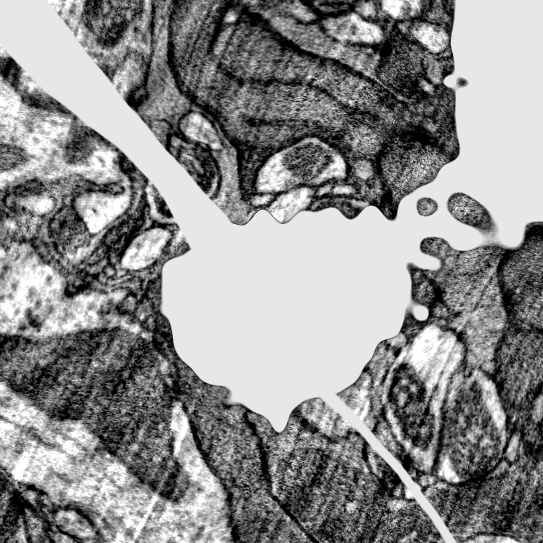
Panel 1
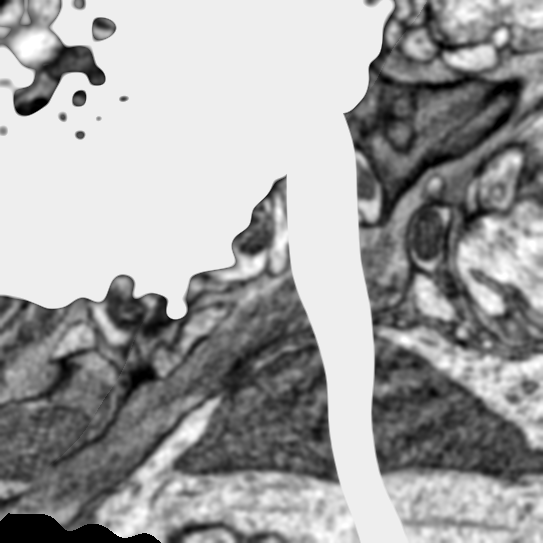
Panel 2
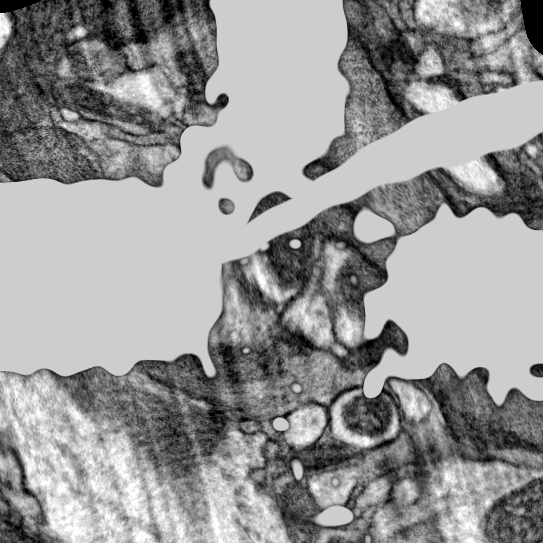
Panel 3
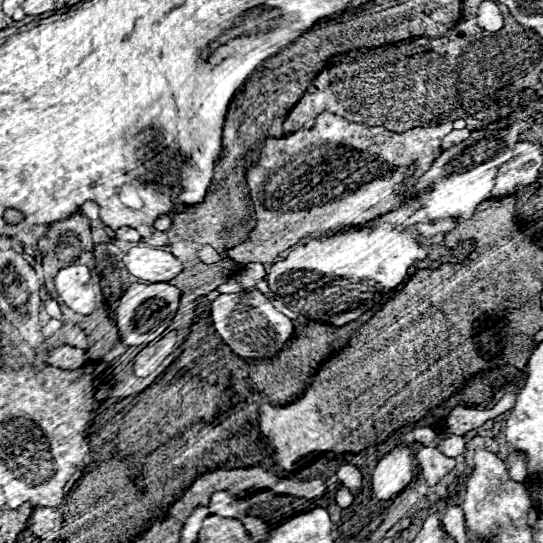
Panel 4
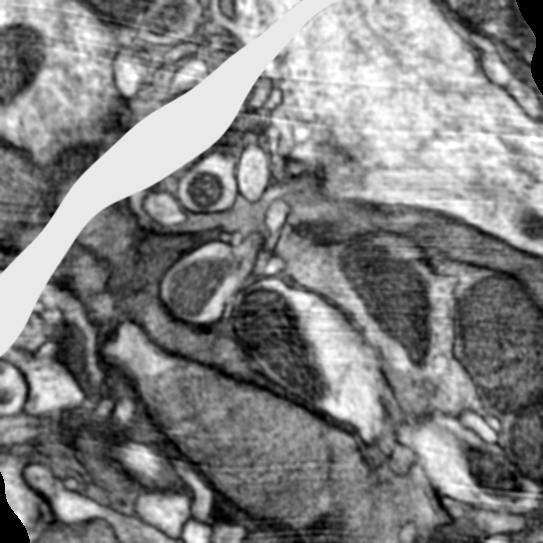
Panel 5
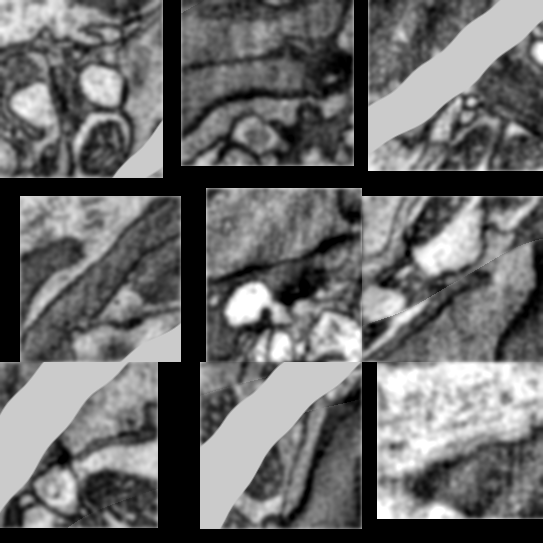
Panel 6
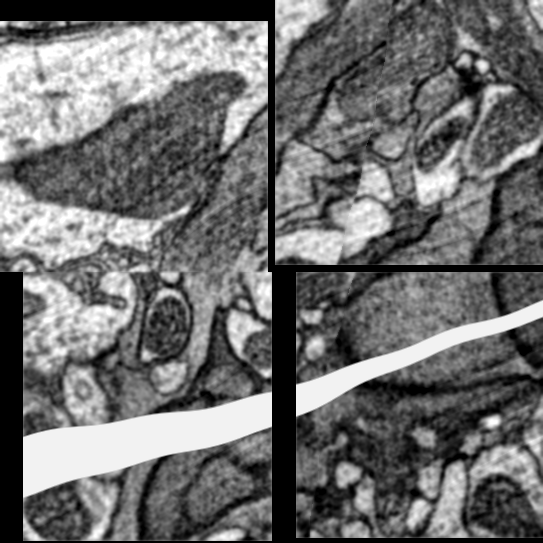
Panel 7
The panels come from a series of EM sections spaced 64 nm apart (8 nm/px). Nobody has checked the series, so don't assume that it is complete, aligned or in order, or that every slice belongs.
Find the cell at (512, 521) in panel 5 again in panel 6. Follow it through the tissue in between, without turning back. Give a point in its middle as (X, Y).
(523, 157)

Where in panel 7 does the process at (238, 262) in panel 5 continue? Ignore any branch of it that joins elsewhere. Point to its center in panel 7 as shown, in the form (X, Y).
(267, 351)

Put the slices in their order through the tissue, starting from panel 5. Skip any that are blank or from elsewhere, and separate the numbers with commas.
5, 4, 3, 6, 1, 7, 2

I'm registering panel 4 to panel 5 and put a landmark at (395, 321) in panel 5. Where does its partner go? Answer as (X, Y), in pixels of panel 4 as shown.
(346, 181)

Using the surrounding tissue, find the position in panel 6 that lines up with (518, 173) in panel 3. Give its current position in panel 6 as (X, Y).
(231, 348)

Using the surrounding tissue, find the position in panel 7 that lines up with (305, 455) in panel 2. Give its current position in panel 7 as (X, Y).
(149, 119)

